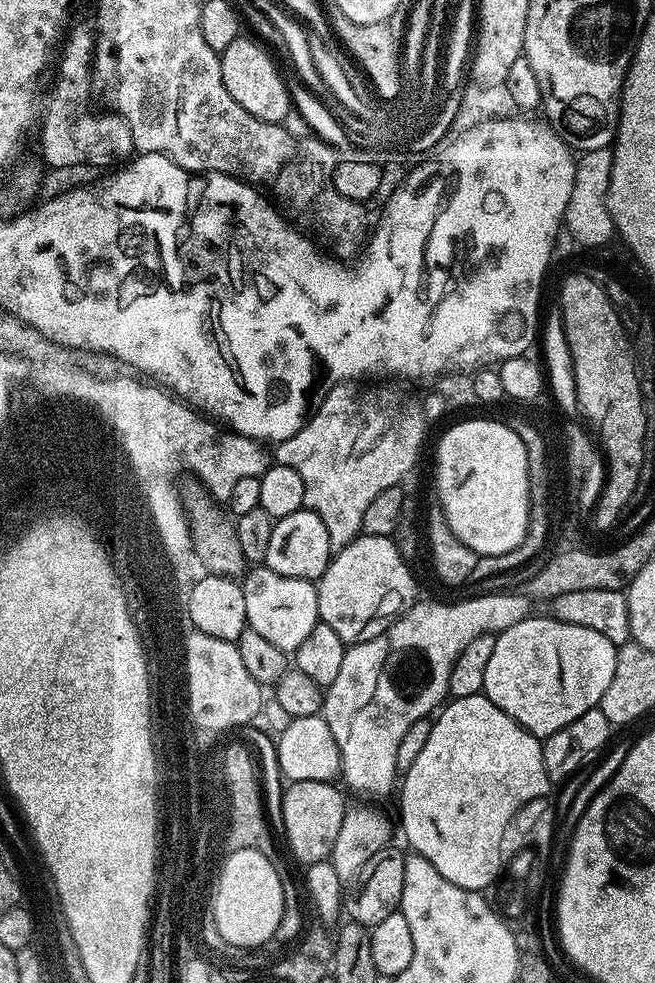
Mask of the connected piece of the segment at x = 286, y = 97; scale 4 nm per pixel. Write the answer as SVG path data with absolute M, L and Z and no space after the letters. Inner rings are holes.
M241 38L230 42L226 50L219 53L222 66L222 82L226 90L230 90L230 98L242 106L254 118L258 118L267 124L278 124L287 121L288 110L290 112L290 88L284 85L276 64L255 44L252 40Z

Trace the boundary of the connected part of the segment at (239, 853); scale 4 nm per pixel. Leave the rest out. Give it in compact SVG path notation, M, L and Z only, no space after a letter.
M239 849L227 856L227 869L219 880L220 893L214 896L214 922L226 942L236 947L256 950L275 937L278 922L282 922L285 881L280 881L279 867L258 849Z

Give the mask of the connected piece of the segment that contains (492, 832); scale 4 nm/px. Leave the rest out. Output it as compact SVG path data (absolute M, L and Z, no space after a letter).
M487 694L479 696L467 696L466 698L452 698L439 709L438 715L432 720L430 738L426 742L426 747L418 753L418 758L414 758L414 766L410 766L408 772L403 773L402 783L399 785L398 792L404 795L404 809L400 812L400 824L404 827L404 836L408 839L408 844L415 855L426 858L454 886L465 888L471 892L480 892L497 883L498 877L502 872L502 862L500 866L500 843L504 840L504 831L513 823L515 816L528 802L535 799L542 799L549 795L550 781L546 774L544 765L544 746L541 737L531 736L522 725L514 722L510 714L498 710L494 702L490 702Z

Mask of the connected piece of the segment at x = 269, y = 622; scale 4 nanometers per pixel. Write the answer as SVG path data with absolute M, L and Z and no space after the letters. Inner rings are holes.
M263 566L251 569L248 577L243 577L242 583L246 594L246 618L248 627L258 630L262 638L267 638L278 650L295 654L298 646L306 642L310 630L318 623L318 598L316 584L310 580L286 578L282 574L274 574L274 570Z

